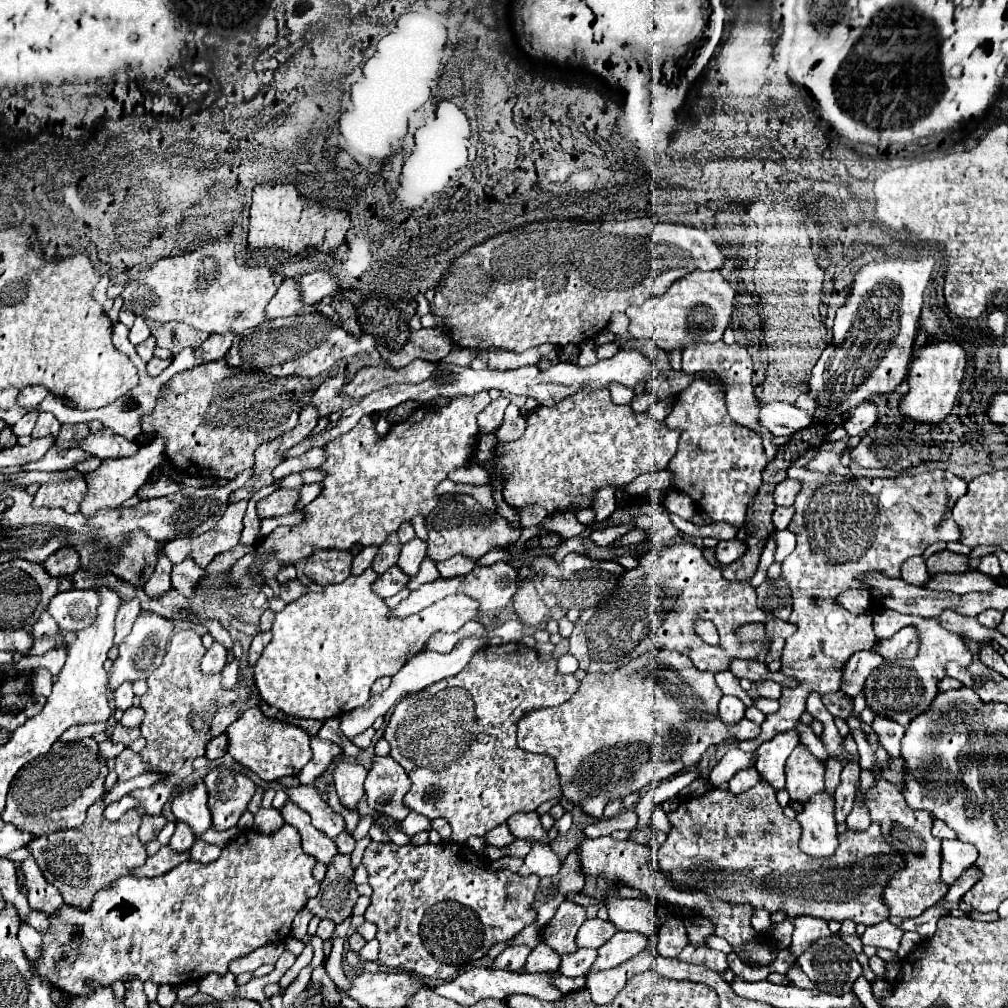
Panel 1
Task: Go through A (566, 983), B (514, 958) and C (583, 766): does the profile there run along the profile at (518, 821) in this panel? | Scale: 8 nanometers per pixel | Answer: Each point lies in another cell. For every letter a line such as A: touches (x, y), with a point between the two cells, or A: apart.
A: apart
B: apart
C: apart

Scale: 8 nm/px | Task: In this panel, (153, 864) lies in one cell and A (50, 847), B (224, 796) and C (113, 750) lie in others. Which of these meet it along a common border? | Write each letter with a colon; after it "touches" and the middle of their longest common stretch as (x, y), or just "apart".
A: touches (140, 866)
B: apart
C: apart

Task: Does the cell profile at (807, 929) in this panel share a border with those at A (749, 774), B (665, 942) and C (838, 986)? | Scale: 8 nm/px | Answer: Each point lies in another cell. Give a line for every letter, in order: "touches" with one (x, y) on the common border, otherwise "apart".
A: apart
B: apart
C: touches (812, 942)

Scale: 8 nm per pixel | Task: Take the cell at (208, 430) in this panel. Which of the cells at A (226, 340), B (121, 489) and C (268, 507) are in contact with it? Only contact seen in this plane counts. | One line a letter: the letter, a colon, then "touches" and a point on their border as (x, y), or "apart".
A: touches (215, 360)
B: touches (166, 447)
C: apart

